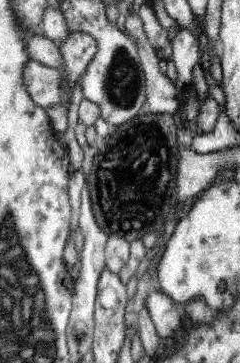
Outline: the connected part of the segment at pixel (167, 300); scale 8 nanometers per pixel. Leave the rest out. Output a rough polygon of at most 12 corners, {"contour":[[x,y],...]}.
{"contour":[[162,289],[144,305],[160,337],[183,322],[184,304]]}

